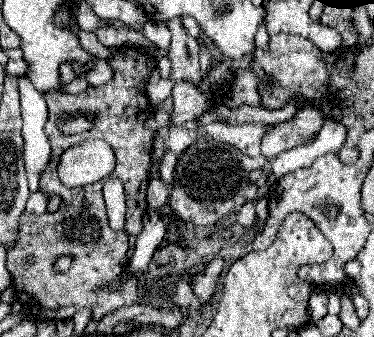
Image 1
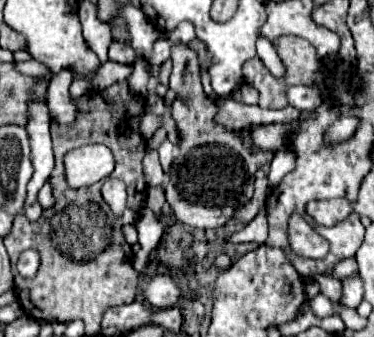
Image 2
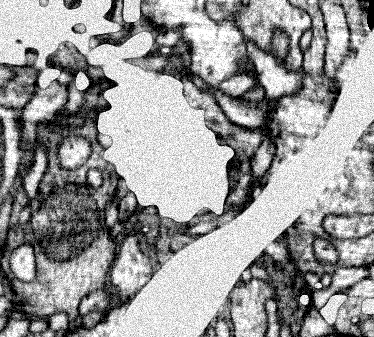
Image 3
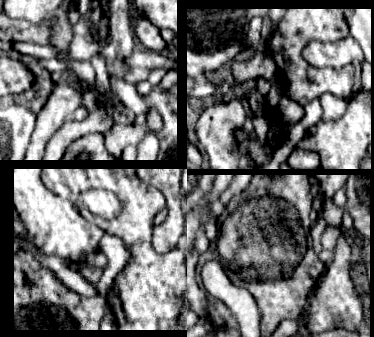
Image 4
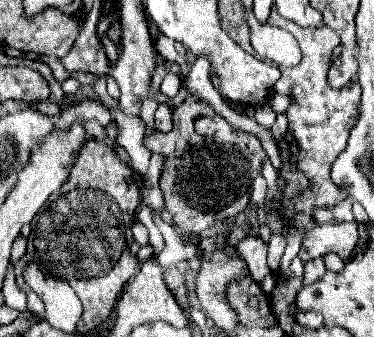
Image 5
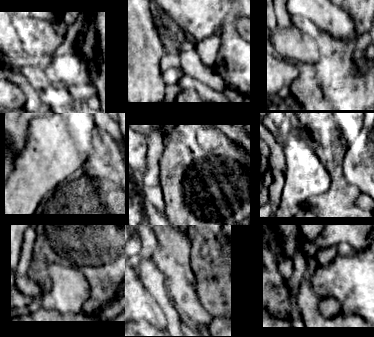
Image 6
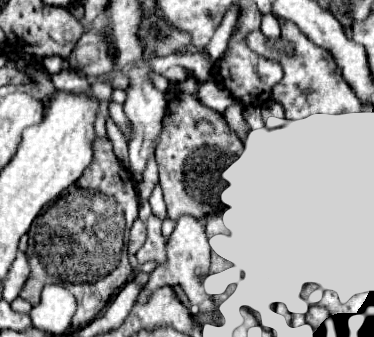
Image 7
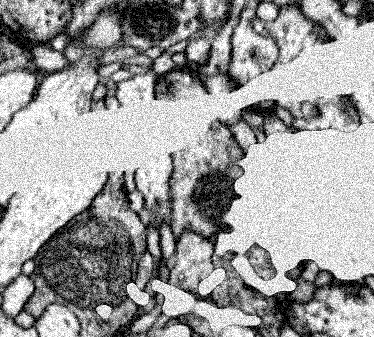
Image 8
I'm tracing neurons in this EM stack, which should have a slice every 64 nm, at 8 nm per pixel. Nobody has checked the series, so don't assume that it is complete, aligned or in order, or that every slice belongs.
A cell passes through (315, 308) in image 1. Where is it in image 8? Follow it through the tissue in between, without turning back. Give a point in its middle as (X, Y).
(353, 316)

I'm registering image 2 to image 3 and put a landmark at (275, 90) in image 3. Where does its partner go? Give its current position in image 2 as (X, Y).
(292, 103)

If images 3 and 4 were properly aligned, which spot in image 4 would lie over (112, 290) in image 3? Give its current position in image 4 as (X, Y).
(319, 314)

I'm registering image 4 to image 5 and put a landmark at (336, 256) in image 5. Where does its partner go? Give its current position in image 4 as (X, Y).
(333, 96)

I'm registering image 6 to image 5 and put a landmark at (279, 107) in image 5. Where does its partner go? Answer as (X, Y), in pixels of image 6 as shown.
(296, 104)

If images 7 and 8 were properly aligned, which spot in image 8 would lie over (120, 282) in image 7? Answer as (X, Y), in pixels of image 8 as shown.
(130, 316)

